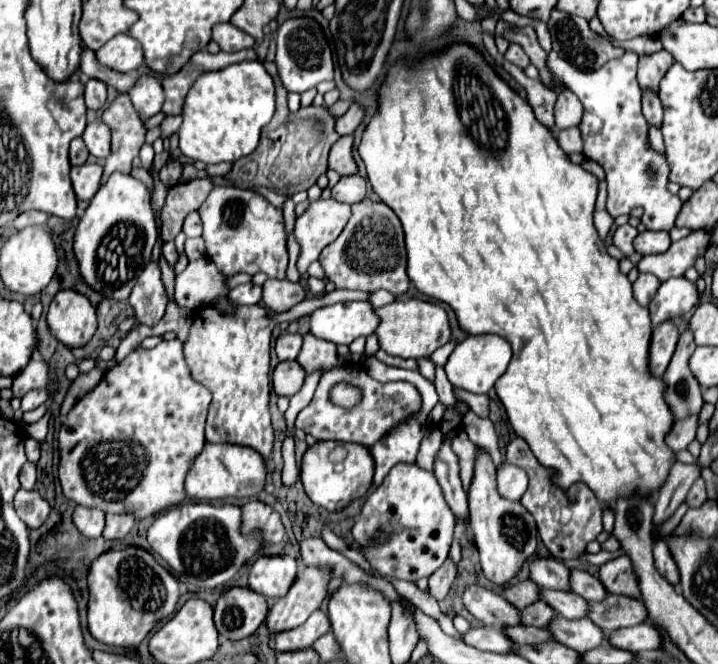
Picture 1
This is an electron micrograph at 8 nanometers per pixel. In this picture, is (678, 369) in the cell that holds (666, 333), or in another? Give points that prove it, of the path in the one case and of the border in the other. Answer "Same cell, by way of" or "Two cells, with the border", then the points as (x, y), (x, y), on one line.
Two cells, with the border (662, 378), (676, 352), (679, 335)

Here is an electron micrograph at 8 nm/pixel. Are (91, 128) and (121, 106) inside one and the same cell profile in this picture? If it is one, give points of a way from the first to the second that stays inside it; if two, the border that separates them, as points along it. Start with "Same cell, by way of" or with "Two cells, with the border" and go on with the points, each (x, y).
Two cells, with the border (101, 118), (101, 120), (104, 121), (104, 123), (108, 125), (108, 127), (111, 129), (110, 154), (102, 162)

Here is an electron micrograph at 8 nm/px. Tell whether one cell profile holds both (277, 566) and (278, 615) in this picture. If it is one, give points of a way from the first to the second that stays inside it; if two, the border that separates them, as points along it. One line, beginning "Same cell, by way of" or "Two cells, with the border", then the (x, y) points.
Two cells, with the border (276, 599), (284, 597), (292, 588), (292, 585), (298, 578), (300, 567)

